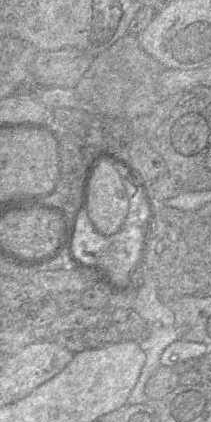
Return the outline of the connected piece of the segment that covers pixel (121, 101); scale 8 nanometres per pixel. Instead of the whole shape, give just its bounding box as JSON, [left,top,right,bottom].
[75,33,174,120]

